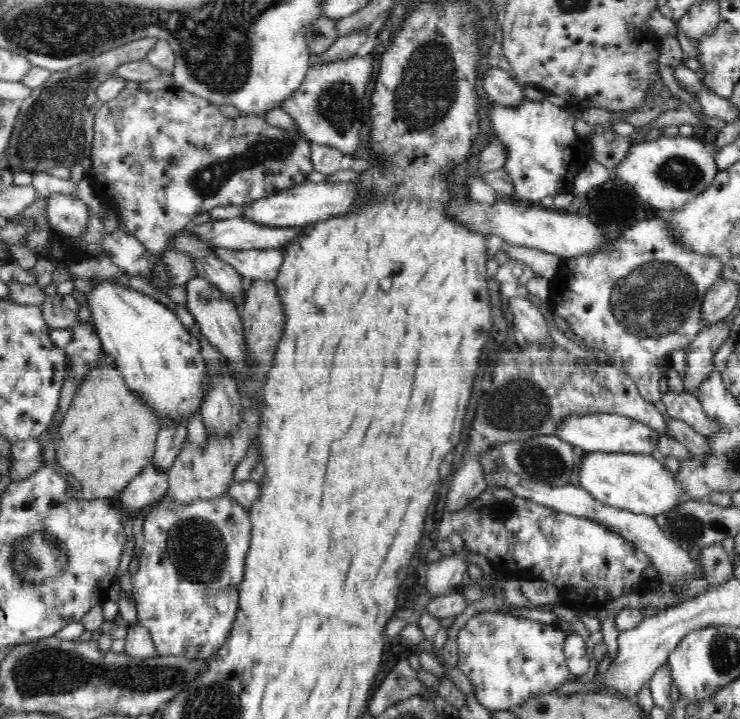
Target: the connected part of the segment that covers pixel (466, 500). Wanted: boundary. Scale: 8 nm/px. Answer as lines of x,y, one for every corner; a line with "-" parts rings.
555,344
554,349
542,347
542,345
528,345
522,348
518,345
507,345
507,350
500,353
500,360
497,360
492,388
486,396
482,396
476,404
476,416
472,422
469,432
468,445
464,450
462,462
458,470
453,474
450,488
447,492
444,513
457,513
463,510
470,502
473,502
487,488
485,473
479,463
479,456
486,451
496,448
498,443
514,441
517,439
532,438
535,435
554,435
555,428
564,416
578,414
594,415
599,412
606,414
621,414
621,416
643,422
651,427
656,433
668,435
669,426
666,425
666,418
657,410
655,404
646,401
640,396
638,387
630,377
623,374
618,366
614,364
600,365
598,362
587,360
584,365
577,363
576,357
568,353
564,348

